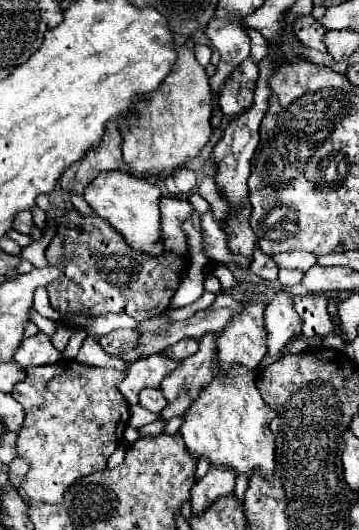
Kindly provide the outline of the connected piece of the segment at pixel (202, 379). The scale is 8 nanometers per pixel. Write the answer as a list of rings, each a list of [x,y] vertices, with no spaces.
[[[206,333],[200,339],[200,347],[192,357],[186,357],[182,365],[162,381],[160,389],[168,399],[166,409],[162,411],[162,419],[170,419],[174,415],[184,415],[190,403],[200,395],[200,391],[212,383],[214,379],[214,357],[216,357],[216,341],[218,333]]]

